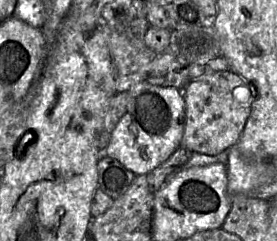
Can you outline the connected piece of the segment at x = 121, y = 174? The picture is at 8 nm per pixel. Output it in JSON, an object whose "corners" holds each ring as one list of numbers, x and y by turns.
{"corners":[[100,157,97,164,98,186,113,200,120,198,131,186,136,175,126,169,119,161]]}

